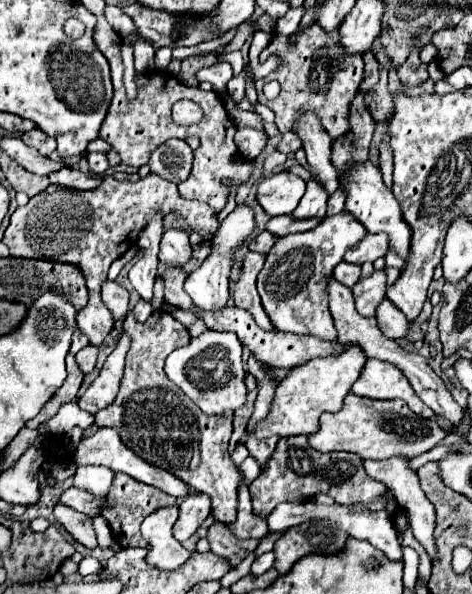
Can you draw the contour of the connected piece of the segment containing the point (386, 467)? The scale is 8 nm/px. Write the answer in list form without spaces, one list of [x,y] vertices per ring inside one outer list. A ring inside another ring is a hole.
[[[393,457],[393,459],[385,459],[385,461],[371,461],[371,459],[365,459],[363,465],[365,465],[365,471],[369,477],[385,483],[397,503],[401,505],[403,511],[409,513],[409,527],[413,529],[413,535],[415,539],[425,547],[425,551],[429,553],[429,557],[433,559],[433,555],[437,555],[437,545],[435,545],[435,539],[433,539],[433,531],[435,531],[435,511],[433,511],[433,503],[429,503],[429,499],[425,499],[425,491],[421,491],[421,483],[419,483],[419,475],[417,471],[413,471],[409,467],[411,459],[405,459],[405,457]]]

